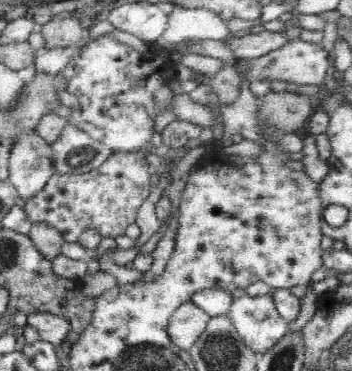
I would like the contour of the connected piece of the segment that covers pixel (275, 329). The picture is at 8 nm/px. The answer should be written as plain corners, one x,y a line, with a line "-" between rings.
271,292
255,297
246,293
242,297
234,297
227,316
238,330
239,335
243,337
246,347
259,355
272,349
286,335
286,331
289,331
289,322
278,313

